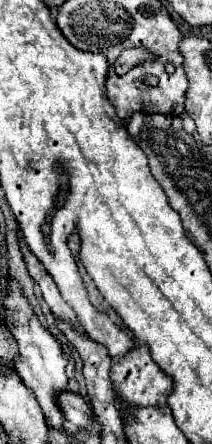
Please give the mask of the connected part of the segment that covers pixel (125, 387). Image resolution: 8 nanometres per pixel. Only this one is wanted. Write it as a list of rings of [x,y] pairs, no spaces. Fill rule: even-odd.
[[[139,344],[129,354],[125,354],[119,362],[113,364],[111,380],[117,396],[131,406],[165,406],[167,396],[173,390],[173,380],[153,362],[151,352],[145,344]]]

